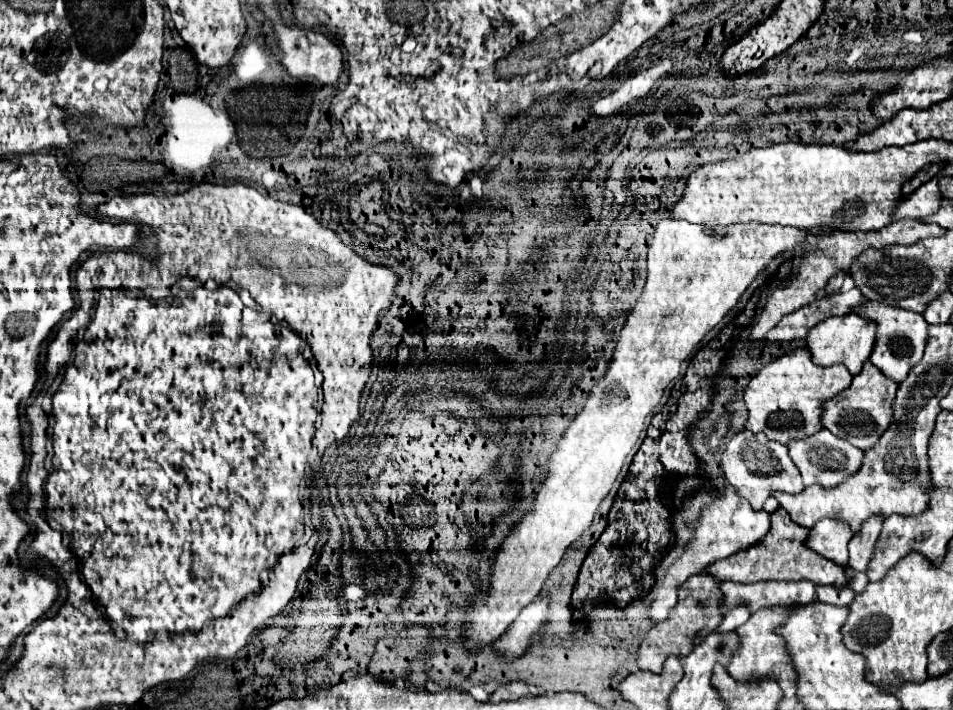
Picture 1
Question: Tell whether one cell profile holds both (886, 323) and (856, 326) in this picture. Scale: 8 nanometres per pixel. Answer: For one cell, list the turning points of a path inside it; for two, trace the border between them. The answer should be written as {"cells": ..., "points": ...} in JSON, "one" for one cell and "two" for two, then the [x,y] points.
{"cells":"two","points":[[850,314],[860,315],[863,319],[869,320],[876,325],[876,344],[874,344],[869,360]]}

